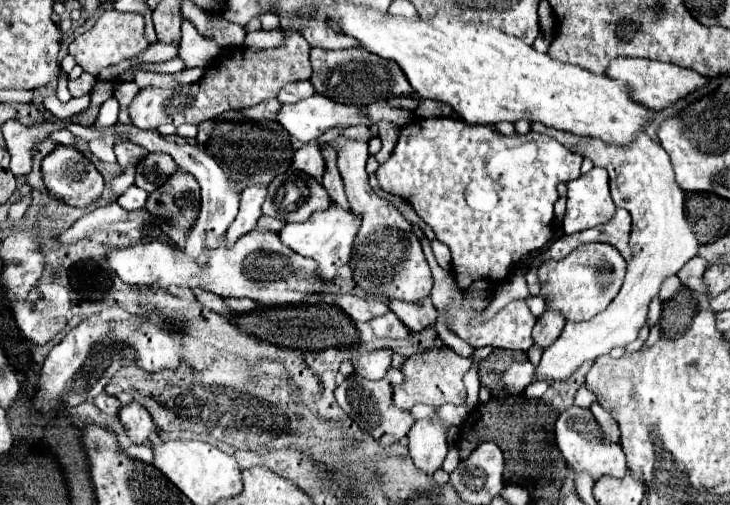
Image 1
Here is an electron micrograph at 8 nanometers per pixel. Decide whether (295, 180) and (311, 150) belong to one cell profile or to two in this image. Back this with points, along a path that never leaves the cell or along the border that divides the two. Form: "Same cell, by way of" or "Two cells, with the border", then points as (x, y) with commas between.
Two cells, with the border (292, 167), (294, 169), (297, 169), (298, 171), (303, 171), (304, 173), (310, 174), (312, 177), (317, 178), (317, 180), (321, 182)

